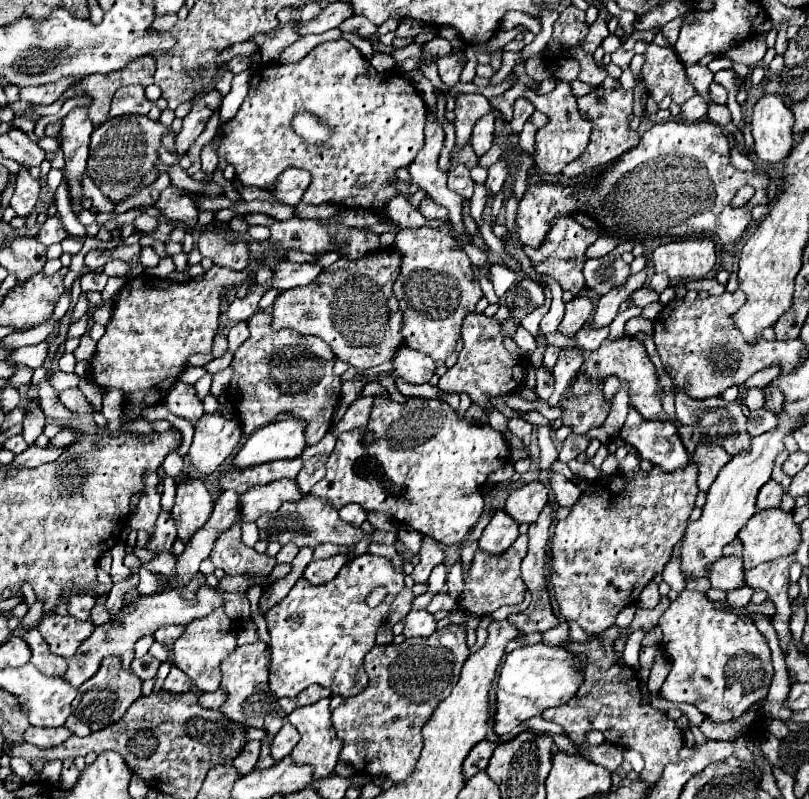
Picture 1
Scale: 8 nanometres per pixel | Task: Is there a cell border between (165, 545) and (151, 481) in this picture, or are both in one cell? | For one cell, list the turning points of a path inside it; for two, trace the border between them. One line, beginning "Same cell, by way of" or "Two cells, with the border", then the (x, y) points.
Two cells, with the border (139, 530), (144, 530), (147, 534), (151, 534), (153, 528), (155, 527), (157, 518), (160, 516), (160, 513), (162, 512), (162, 509)

